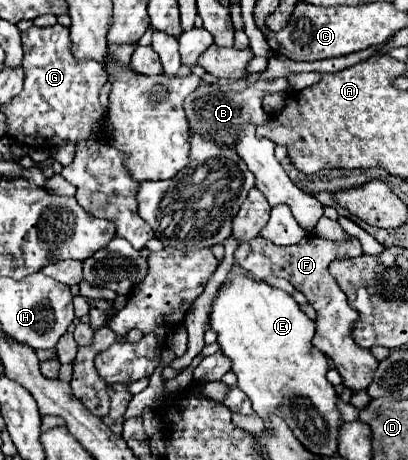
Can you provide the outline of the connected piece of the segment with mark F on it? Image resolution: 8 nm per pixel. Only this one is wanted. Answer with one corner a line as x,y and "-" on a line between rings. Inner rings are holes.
262,237
252,239
250,243
242,243
236,251
234,251
234,259
236,263
246,269
248,273
252,273
256,279
264,279
264,277
284,277
288,279
296,291
304,293
304,297
308,299
308,303
316,309
316,335
312,339
312,345
318,347
322,353
326,353
338,373
344,379
344,385
348,389
352,389
354,393
364,391
372,377
374,371
378,367
378,361
374,359
374,355
366,349
360,349
354,339
350,337
352,331
352,323
354,319
358,319
358,313
348,305
348,299
344,295
344,291
336,285
334,277
328,271
330,261
334,259
350,259
362,255
362,247
358,239
350,239
350,241
328,241
328,239
304,239
298,245
288,245
288,247
278,247

